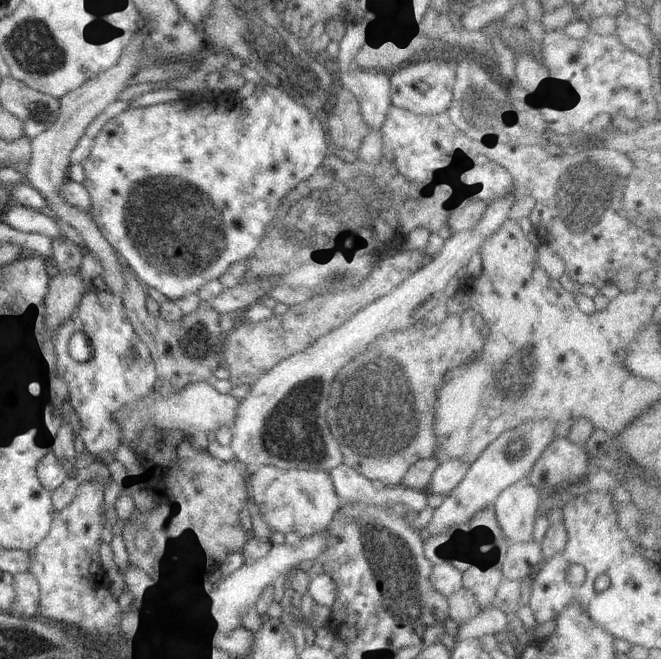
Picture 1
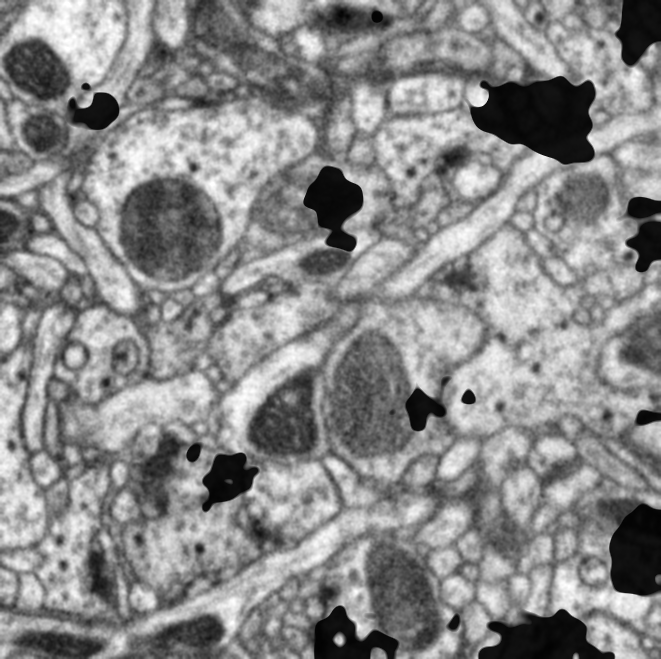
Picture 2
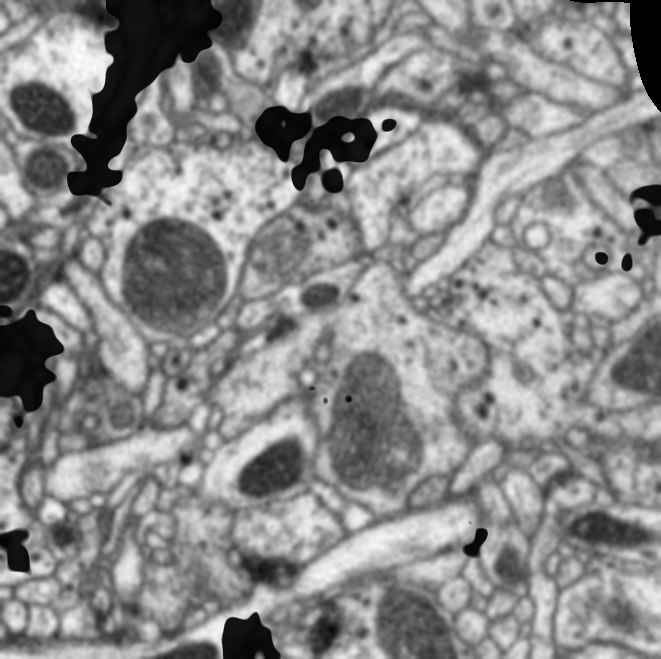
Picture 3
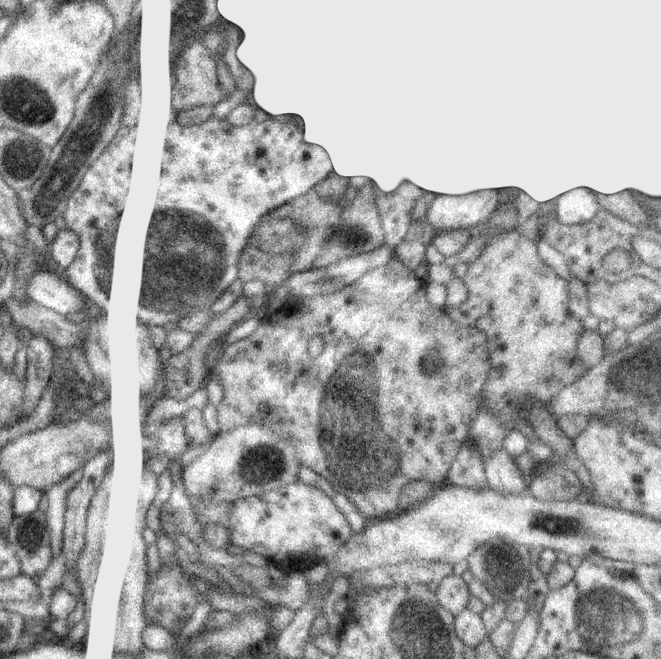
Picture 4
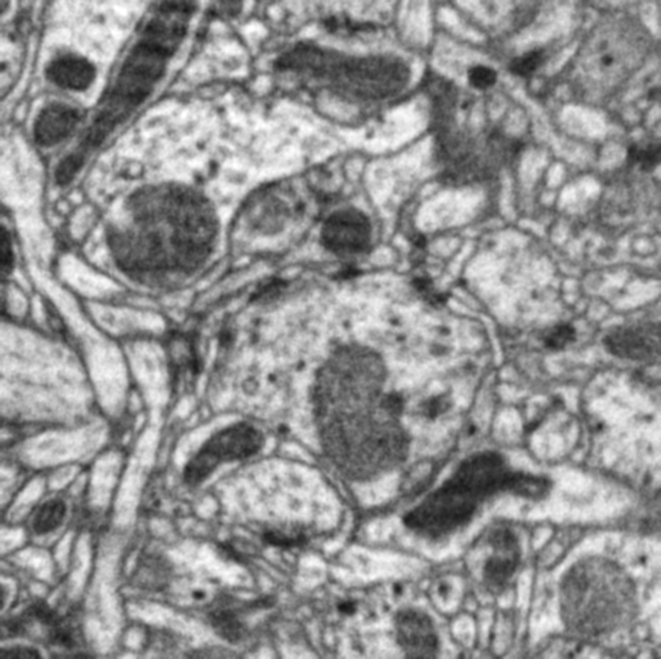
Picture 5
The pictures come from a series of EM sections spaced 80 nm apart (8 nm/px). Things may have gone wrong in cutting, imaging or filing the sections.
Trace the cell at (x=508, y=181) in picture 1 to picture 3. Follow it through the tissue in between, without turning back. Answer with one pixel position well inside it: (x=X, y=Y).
(x=437, y=212)

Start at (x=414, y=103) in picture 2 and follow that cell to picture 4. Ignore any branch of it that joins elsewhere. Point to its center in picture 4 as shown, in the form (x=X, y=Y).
(x=173, y=214)

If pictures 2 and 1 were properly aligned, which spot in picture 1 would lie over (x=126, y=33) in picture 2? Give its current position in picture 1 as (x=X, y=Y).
(x=140, y=19)

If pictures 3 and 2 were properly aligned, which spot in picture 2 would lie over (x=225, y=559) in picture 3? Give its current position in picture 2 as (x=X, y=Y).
(x=234, y=524)

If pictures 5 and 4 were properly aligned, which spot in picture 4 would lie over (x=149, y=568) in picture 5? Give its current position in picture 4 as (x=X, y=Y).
(x=165, y=606)

